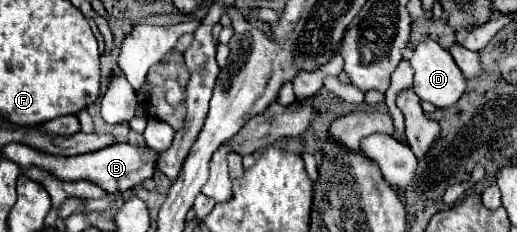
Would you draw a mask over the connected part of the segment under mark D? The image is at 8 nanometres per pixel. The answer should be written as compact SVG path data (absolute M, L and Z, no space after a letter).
M421 41L415 49L413 49L413 57L409 59L415 77L413 77L413 91L421 101L429 101L435 107L449 107L453 105L465 91L465 77L461 73L461 69L455 65L453 57L449 51L445 51L439 43L435 41Z

